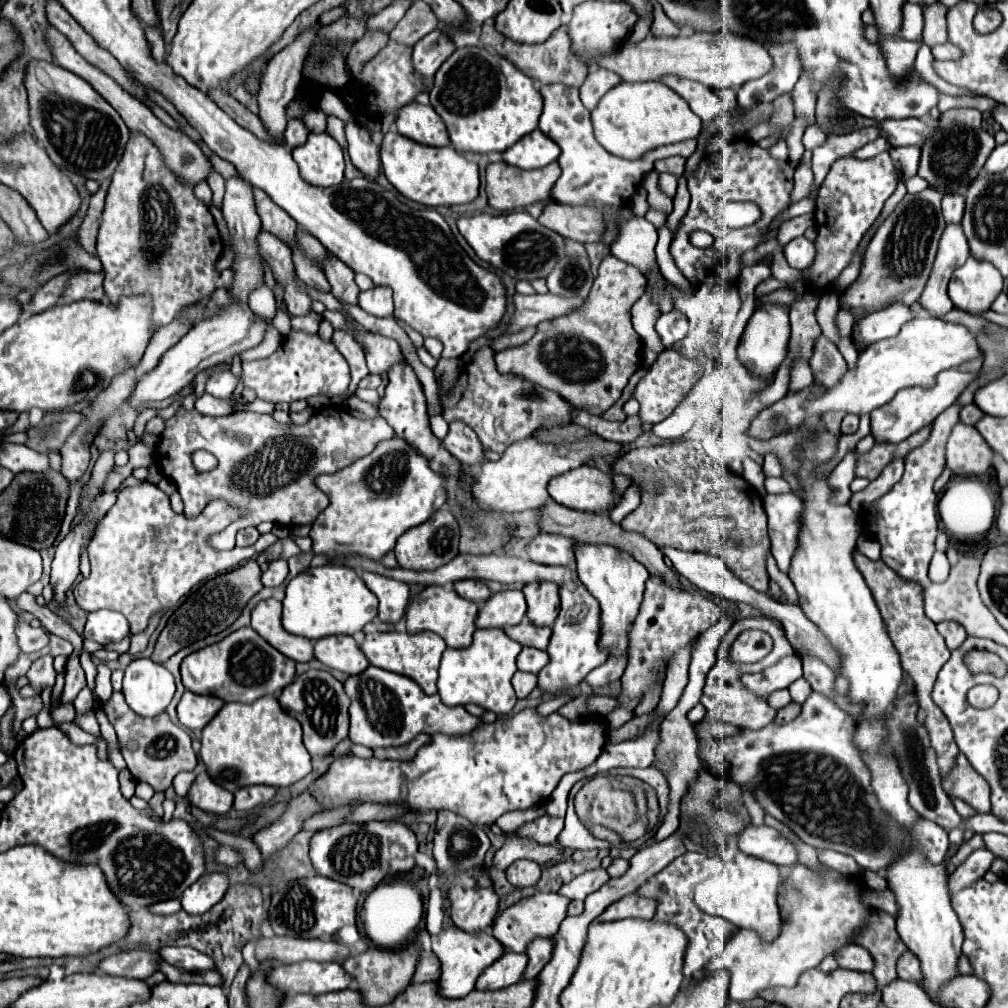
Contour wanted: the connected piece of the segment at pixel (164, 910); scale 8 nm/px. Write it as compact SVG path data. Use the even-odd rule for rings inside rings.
M174 898L174 900L164 900L164 902L158 902L158 904L152 904L150 912L154 912L154 914L174 914L180 908L182 908L180 900Z

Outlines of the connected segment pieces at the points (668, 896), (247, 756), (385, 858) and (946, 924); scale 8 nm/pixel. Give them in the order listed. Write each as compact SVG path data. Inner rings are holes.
M686 852L682 856L678 856L676 860L672 860L664 870L660 870L656 876L652 876L640 890L640 896L648 896L648 898L656 898L658 910L656 910L656 920L664 920L664 922L672 922L676 926L680 926L686 936L688 936L688 950L686 950L686 958L684 958L684 976L692 978L696 976L706 964L720 955L726 946L730 935L736 932L738 928L734 928L734 924L730 924L728 920L722 920L718 916L710 916L706 912L702 912L694 902L692 902L692 888L696 888L698 882L703 882L714 877L710 872L710 860L706 854L700 852Z
M262 696L252 704L224 704L222 712L202 730L200 760L208 776L230 792L250 784L286 788L312 772L310 754L302 744L302 728L298 720L280 708L276 696Z
M370 822L370 824L340 824L318 830L310 838L310 858L320 876L340 880L352 888L368 892L376 888L386 876L396 876L414 868L414 854L418 850L416 834L402 822Z
M906 852L892 866L886 868L886 880L890 890L896 894L900 914L898 934L902 942L916 954L922 968L922 984L932 1000L936 1000L940 988L958 978L958 958L962 954L962 926L958 922L956 912L950 906L948 896L948 874L942 864L934 866L924 860L918 852Z

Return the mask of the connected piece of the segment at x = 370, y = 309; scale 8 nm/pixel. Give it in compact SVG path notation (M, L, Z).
M374 286L372 290L360 292L358 304L362 310L366 310L372 316L384 318L384 316L392 316L392 290L390 288L378 288Z

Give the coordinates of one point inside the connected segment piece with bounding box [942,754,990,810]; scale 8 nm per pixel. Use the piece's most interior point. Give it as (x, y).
(962, 782)

